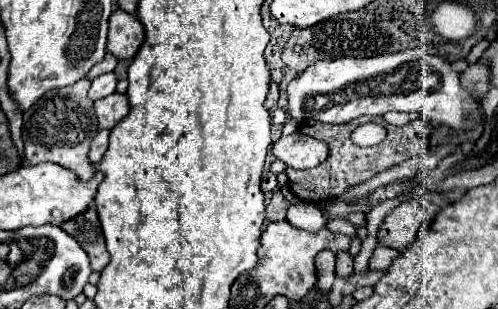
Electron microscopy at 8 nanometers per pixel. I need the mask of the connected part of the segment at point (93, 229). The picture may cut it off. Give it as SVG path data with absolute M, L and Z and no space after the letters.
M91 207L85 217L79 215L77 219L71 219L61 225L71 237L75 237L81 247L85 247L93 271L103 271L109 263L109 253L105 249L105 235L101 231L101 223L97 217L97 211Z

